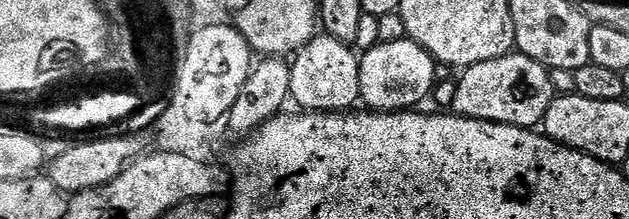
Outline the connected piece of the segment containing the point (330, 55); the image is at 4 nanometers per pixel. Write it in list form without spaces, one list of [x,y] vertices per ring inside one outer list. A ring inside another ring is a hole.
[[[323,33],[313,35],[291,60],[290,99],[304,113],[353,110],[360,103],[360,55],[334,37]]]

